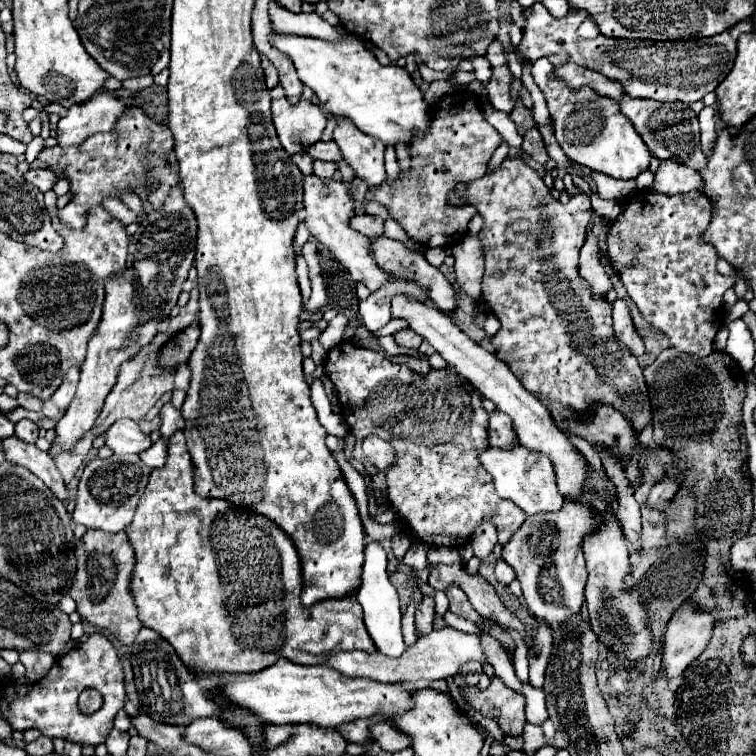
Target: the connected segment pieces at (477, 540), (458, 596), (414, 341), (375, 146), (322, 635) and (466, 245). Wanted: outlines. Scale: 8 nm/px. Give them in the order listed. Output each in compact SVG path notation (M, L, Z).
M484 521L472 535L470 545L474 549L474 555L478 559L484 559L488 553L492 553L494 545L496 545L496 527L488 521Z
M450 585L450 587L446 589L446 595L448 595L448 599L450 599L450 609L454 609L454 615L478 623L480 615L470 607L470 601L468 601L466 593L464 593L458 585Z
M400 329L400 331L396 331L394 333L394 339L396 339L396 343L400 347L406 347L406 349L418 349L420 343L422 343L420 335L414 333L412 329Z
M340 121L334 129L334 141L338 143L344 161L352 167L356 177L364 179L368 187L384 183L384 145L380 139L364 135L348 121Z
M176 431L170 439L168 439L168 457L166 457L166 465L160 469L152 469L148 485L144 495L138 501L136 507L136 515L134 521L126 527L126 535L130 539L130 543L134 545L136 551L136 565L134 565L134 573L132 573L132 595L134 601L138 605L138 617L142 621L144 627L154 629L156 633L160 633L180 655L180 659L184 663L188 663L188 667L196 669L196 673L202 679L202 689L210 695L214 695L216 703L220 703L220 697L216 695L216 691L212 691L212 687L216 687L216 683L212 683L212 675L216 673L252 673L252 671L260 671L264 667L270 667L272 663L276 663L280 657L290 659L292 663L300 663L300 665L316 665L322 663L322 655L328 653L336 653L336 651L346 651L346 649L366 649L372 651L376 649L376 645L372 645L372 639L364 627L362 621L362 611L360 611L360 603L356 601L356 595L346 595L340 599L324 599L314 603L312 607L304 607L300 603L300 591L302 591L302 567L300 567L300 559L296 553L296 547L292 545L290 537L272 521L268 521L268 517L260 515L260 513L240 513L232 507L232 503L224 501L224 499L210 499L210 497L200 497L194 491L194 465L190 459L190 453L186 449L186 441L182 431Z
M462 237L460 243L452 247L452 255L456 257L454 273L456 281L462 287L462 291L478 301L480 299L480 279L484 273L484 259L482 259L482 247L476 237Z

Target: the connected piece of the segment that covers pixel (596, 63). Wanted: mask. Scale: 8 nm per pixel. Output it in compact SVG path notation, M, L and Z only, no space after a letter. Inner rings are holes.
M534 3L532 7L524 9L524 31L522 41L518 45L518 51L528 57L530 61L536 61L538 57L546 57L552 65L564 65L564 63L578 63L592 71L598 71L606 75L612 81L618 81L628 97L644 97L644 99L656 99L656 101L682 101L692 103L700 101L706 93L714 91L718 83L728 75L732 69L734 57L736 57L736 39L740 33L748 31L748 21L742 21L736 25L736 35L732 29L708 37L708 39L692 39L692 41L644 41L644 39L616 39L616 37L604 37L594 19L586 11L568 11L566 17L556 19L550 15L550 11L542 3Z

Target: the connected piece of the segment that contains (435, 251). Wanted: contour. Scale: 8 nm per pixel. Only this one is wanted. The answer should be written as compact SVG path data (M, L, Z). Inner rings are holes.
M432 247L432 249L426 249L426 259L434 265L434 267L440 267L444 257L448 255L448 247Z

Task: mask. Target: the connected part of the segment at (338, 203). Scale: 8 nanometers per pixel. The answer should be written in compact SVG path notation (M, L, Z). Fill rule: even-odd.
M316 175L304 177L304 211L306 211L306 227L314 239L330 249L330 253L350 271L354 281L362 281L370 291L378 289L384 281L388 281L388 273L378 269L374 259L368 253L368 237L350 229L348 219L354 215L354 199L350 197L348 185L336 179L320 179Z

